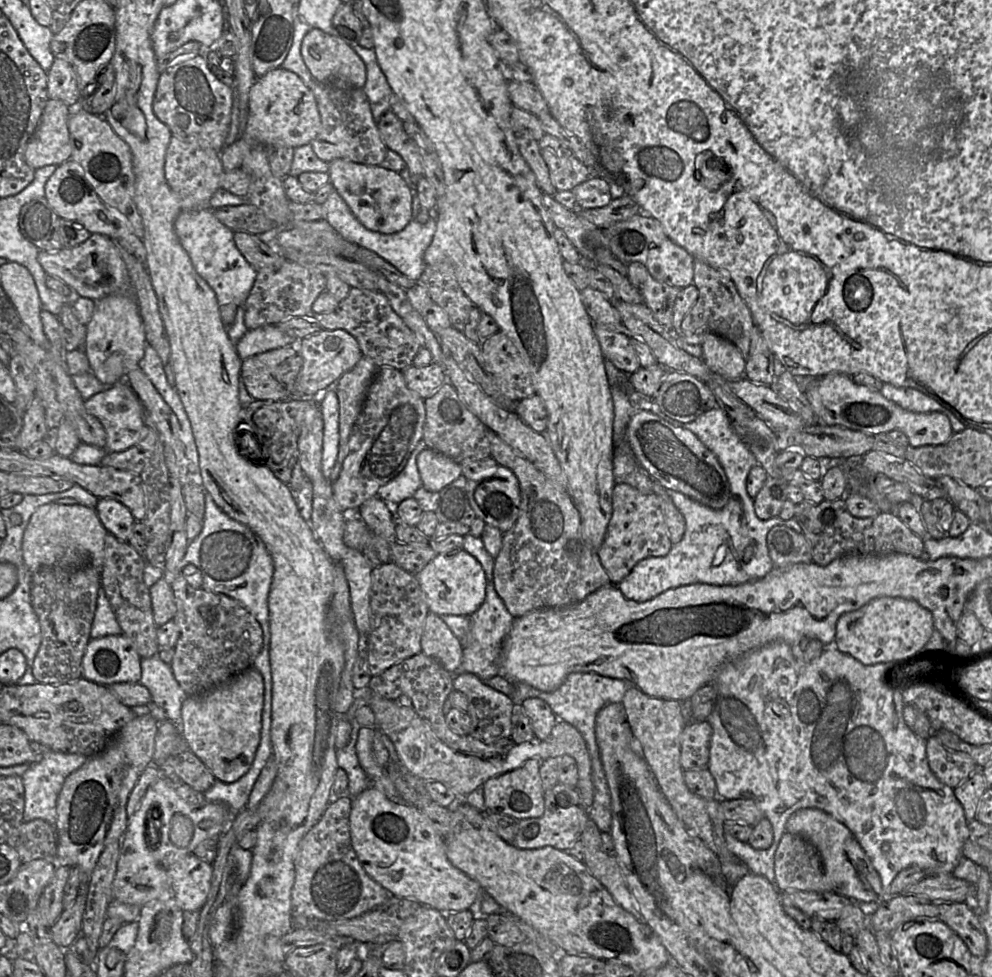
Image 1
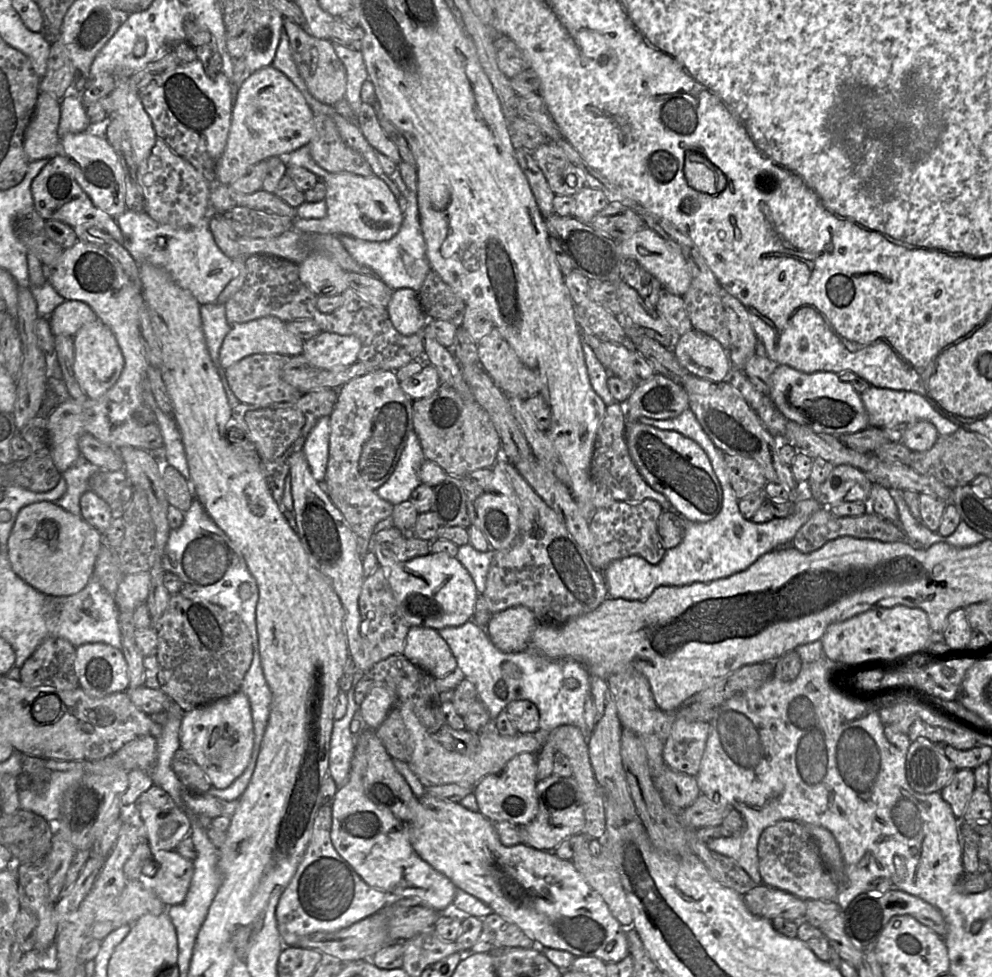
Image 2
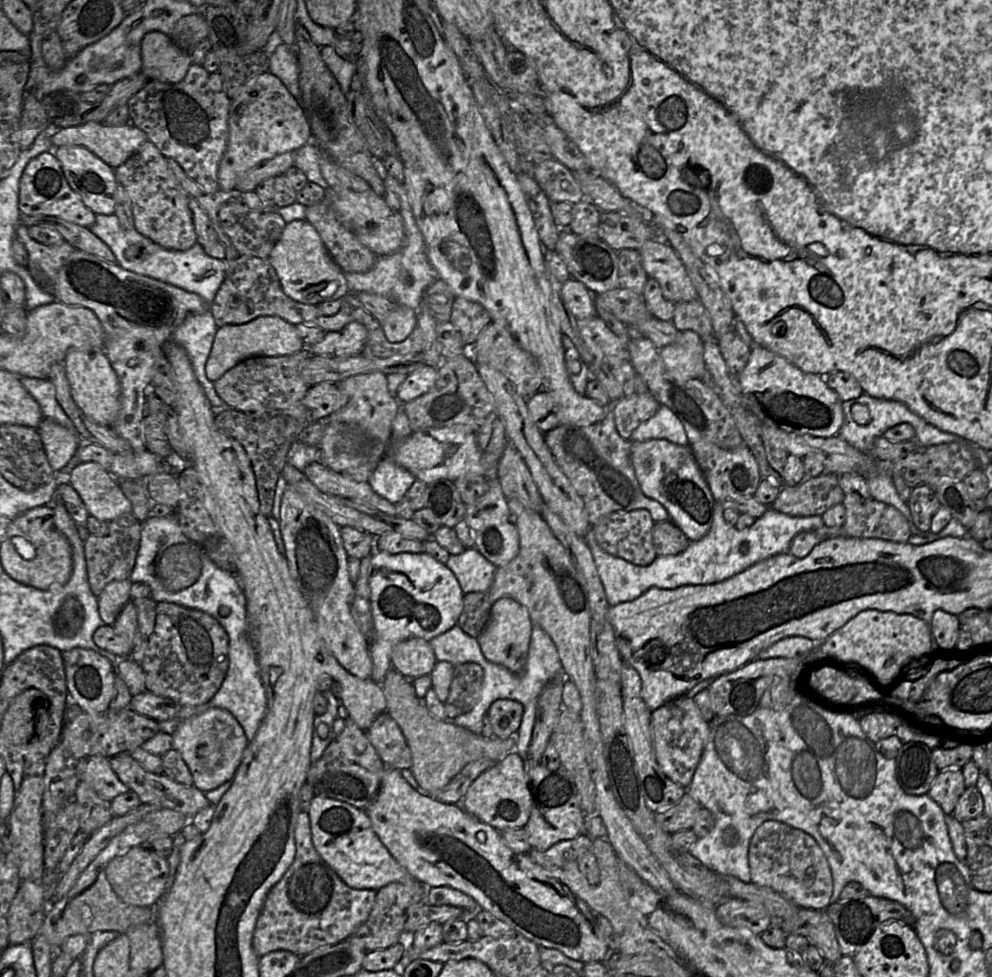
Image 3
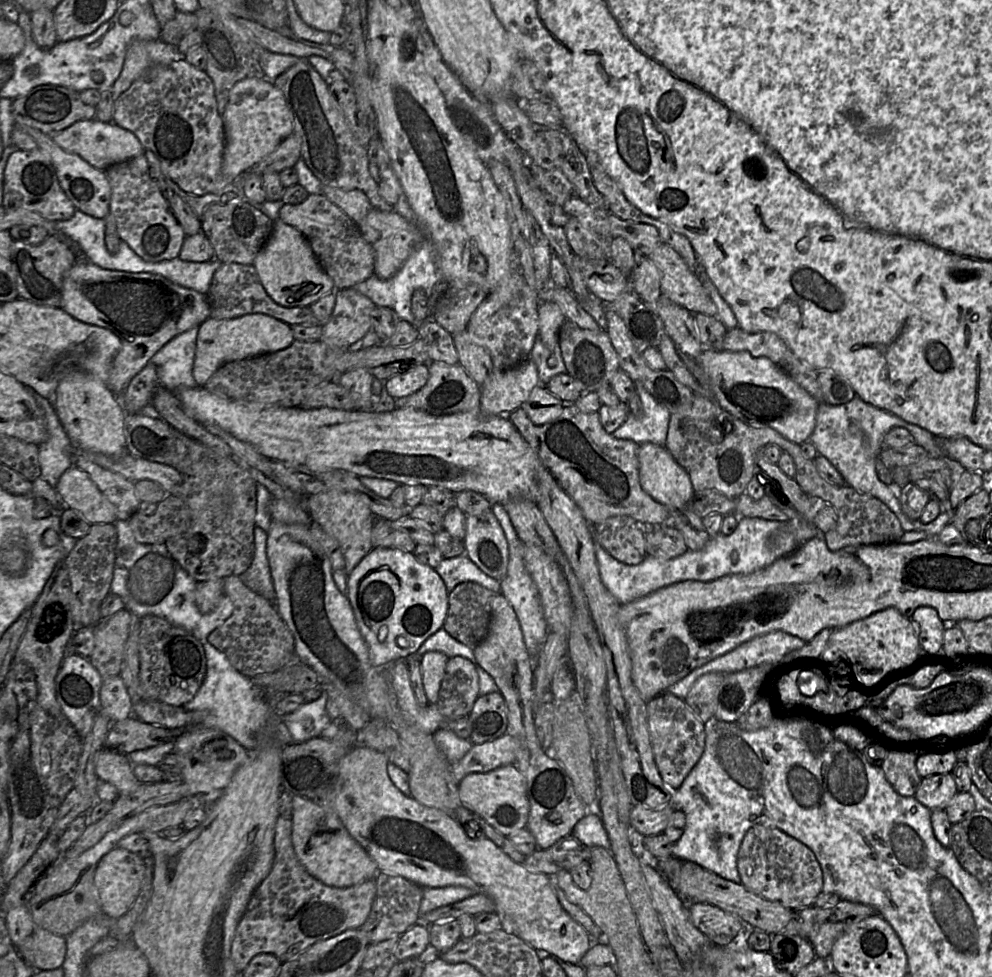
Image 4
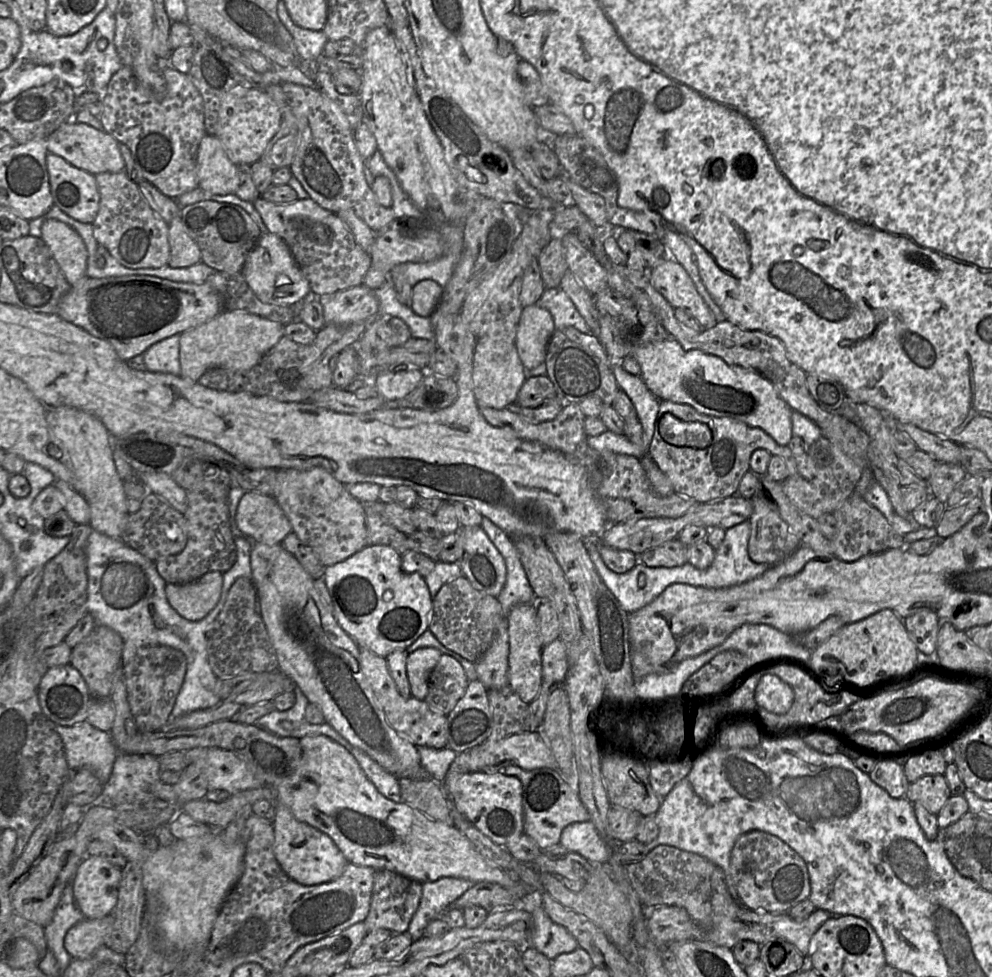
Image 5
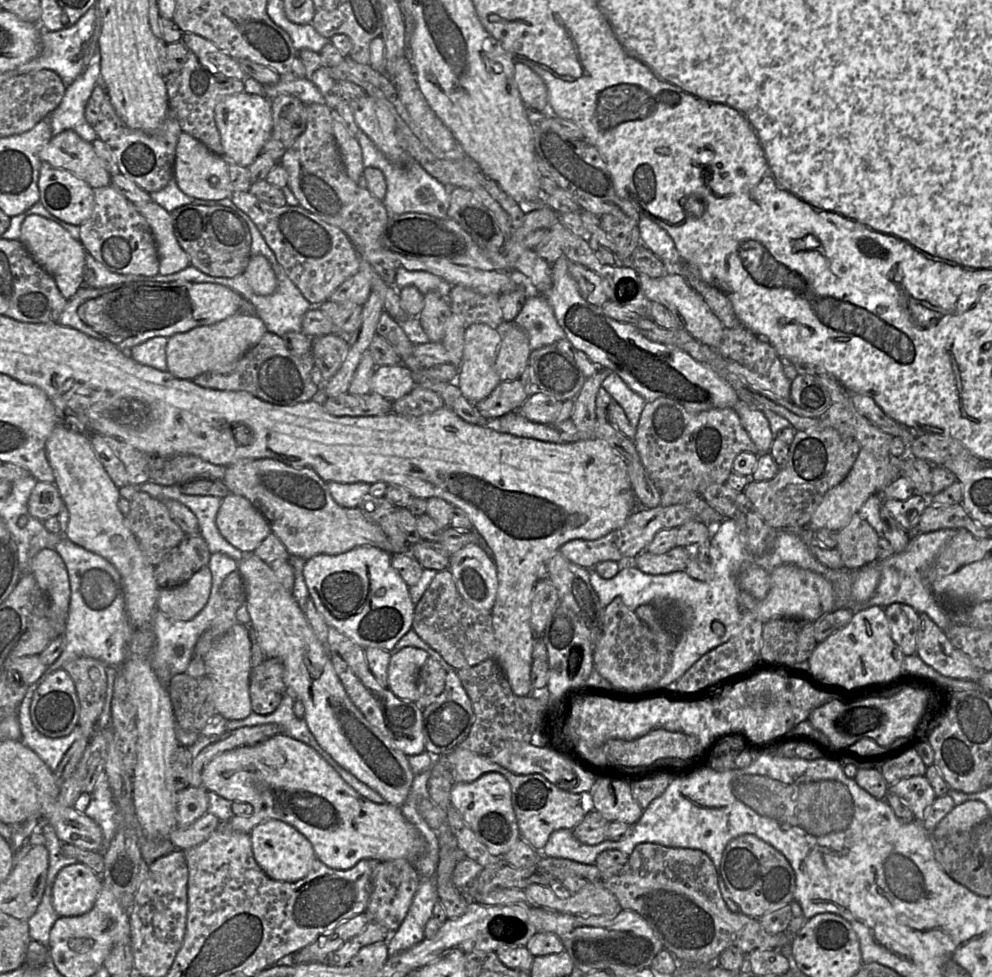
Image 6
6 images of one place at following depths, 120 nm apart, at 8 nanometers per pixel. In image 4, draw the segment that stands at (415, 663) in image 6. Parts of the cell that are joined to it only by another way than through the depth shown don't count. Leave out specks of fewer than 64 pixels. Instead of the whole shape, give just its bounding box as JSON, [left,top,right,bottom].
[420,651,448,703]

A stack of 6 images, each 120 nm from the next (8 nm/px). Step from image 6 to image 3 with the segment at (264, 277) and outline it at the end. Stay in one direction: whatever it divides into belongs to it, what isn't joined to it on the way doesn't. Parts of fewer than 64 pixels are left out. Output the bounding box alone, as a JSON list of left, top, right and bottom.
[268,220,349,304]

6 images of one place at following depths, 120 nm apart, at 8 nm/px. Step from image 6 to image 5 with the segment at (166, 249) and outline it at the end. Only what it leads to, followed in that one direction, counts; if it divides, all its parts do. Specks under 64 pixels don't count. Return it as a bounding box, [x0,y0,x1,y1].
[167,213,201,268]

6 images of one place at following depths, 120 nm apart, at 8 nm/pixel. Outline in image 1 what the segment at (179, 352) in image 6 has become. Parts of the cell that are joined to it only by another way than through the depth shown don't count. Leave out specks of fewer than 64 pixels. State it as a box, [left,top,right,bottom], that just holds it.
[235,325,297,361]

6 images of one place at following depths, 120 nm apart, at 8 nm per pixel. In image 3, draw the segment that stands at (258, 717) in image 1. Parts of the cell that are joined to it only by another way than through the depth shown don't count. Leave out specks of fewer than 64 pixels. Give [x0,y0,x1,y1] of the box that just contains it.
[172,707,248,793]

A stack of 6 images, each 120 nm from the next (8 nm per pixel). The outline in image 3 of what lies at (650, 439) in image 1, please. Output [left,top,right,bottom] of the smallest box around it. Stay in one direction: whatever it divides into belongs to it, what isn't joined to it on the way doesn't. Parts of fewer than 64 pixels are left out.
[630,439,715,542]

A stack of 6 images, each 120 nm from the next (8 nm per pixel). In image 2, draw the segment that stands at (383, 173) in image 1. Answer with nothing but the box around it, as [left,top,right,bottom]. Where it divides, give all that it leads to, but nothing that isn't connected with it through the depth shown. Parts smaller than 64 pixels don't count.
[294,172,404,241]

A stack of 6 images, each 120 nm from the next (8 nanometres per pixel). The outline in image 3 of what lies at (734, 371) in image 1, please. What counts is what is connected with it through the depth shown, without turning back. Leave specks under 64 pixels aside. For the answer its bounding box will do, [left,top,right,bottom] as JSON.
[659,331,707,380]

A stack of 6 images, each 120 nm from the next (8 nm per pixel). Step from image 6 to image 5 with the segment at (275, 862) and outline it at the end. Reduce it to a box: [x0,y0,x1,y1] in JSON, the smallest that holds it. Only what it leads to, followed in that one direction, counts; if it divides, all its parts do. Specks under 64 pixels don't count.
[272,805,348,886]

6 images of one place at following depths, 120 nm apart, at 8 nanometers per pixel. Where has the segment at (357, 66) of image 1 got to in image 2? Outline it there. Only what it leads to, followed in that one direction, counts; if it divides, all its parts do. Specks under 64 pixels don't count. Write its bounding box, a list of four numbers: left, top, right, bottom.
[283,19,346,105]

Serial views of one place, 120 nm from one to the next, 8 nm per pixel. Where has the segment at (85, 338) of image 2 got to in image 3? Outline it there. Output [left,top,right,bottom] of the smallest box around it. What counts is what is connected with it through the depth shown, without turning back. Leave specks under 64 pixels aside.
[63,350,120,427]

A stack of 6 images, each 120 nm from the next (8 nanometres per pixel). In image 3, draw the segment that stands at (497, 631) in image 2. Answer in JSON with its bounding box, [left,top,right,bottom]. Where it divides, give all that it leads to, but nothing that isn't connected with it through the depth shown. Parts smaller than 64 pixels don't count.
[478,599,533,674]

